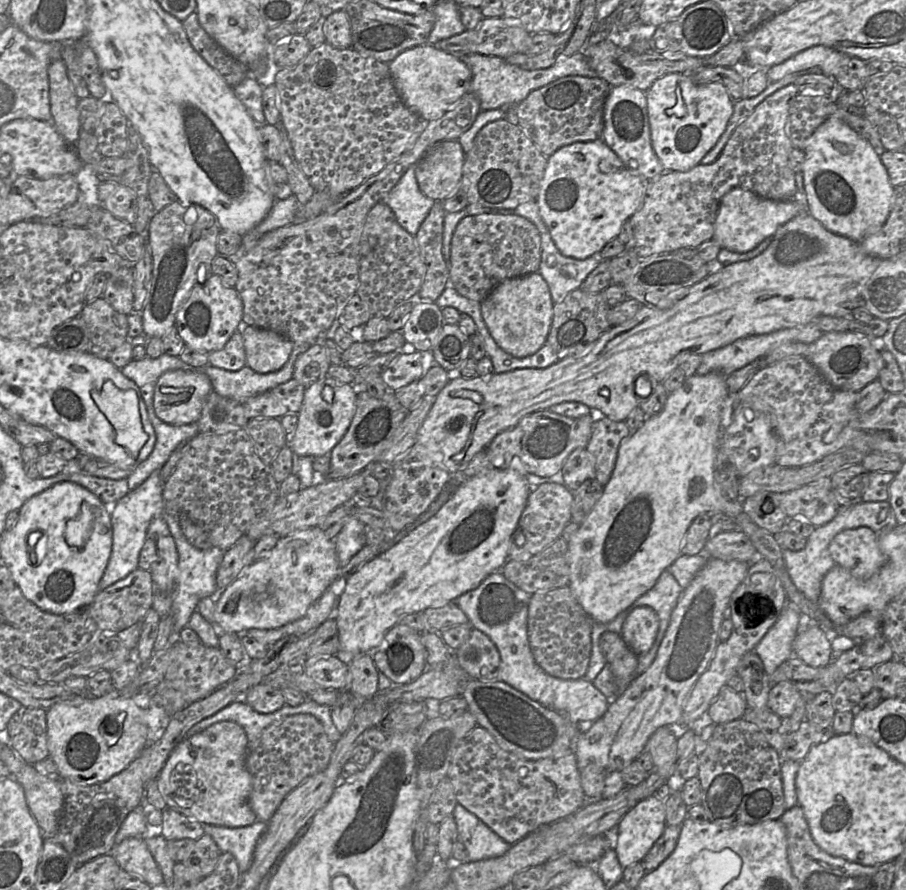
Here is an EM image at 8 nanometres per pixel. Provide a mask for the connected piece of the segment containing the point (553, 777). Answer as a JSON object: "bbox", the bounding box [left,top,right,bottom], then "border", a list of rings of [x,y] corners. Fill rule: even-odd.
{"bbox":[447,725,586,845],"border":[[[479,725],[458,742],[447,777],[453,785],[457,802],[510,845],[545,825],[574,814],[586,803],[573,749],[567,750],[560,757],[526,760],[502,749],[493,736]]]}

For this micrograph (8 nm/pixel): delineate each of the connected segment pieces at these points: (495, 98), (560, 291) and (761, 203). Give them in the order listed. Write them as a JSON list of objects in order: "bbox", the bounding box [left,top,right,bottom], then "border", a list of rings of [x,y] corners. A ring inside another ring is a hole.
[{"bbox":[452,52,599,111],"border":[[[582,52],[559,60],[548,68],[538,70],[523,69],[520,66],[506,62],[505,59],[495,56],[477,53],[452,54],[463,61],[471,70],[472,78],[470,92],[468,93],[473,93],[478,97],[482,111],[501,108],[504,104],[516,105],[524,100],[532,91],[565,76],[599,77],[597,72],[590,67]]]},{"bbox":[464,200,604,303],"border":[[[537,200],[522,203],[514,209],[496,209],[484,207],[480,204],[468,204],[464,210],[469,216],[480,214],[518,215],[530,220],[536,226],[541,238],[541,262],[538,273],[546,281],[554,303],[561,302],[568,293],[579,289],[587,276],[597,267],[599,261],[604,260],[599,256],[599,253],[582,260],[562,255],[554,244],[549,230],[542,219]]]},{"bbox":[713,187,805,253],"border":[[[736,187],[721,200],[713,239],[721,248],[744,253],[754,249],[765,238],[772,237],[777,229],[801,213],[805,207],[796,199],[776,201],[765,199],[752,191]]]}]

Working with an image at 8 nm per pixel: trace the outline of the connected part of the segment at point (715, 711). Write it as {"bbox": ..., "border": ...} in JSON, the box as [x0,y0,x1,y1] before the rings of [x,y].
{"bbox":[708,686,747,724],"border":[[[724,686],[708,709],[712,724],[728,723],[743,717],[747,703],[743,693]]]}

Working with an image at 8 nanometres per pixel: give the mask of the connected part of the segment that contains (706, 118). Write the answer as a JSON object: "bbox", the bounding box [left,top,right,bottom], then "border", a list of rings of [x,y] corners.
{"bbox":[646,73,735,172],"border":[[[684,73],[657,79],[646,97],[651,143],[664,172],[687,171],[700,164],[726,130],[735,102],[722,84],[697,84]]]}

